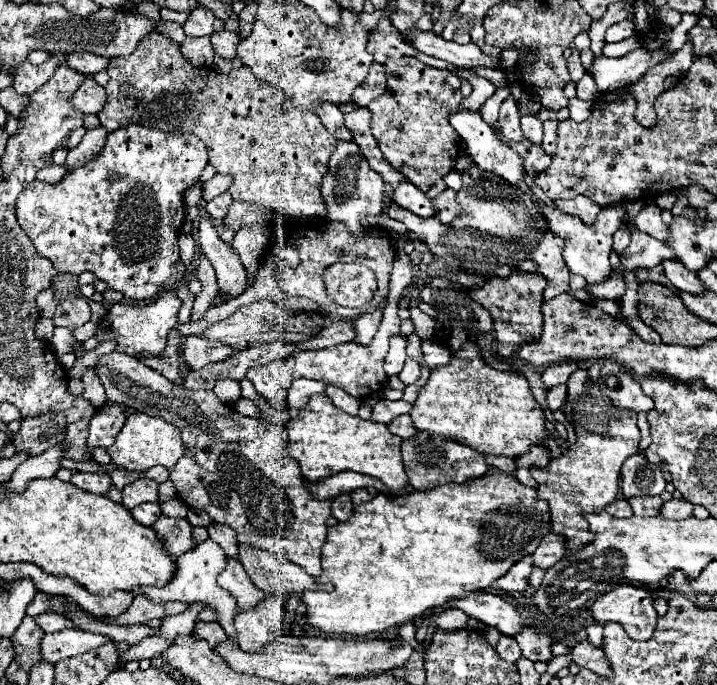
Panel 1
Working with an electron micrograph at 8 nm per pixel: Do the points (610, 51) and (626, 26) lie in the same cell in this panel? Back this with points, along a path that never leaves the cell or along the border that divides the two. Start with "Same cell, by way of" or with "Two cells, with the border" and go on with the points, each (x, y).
Two cells, with the border (606, 42), (621, 42), (635, 35)

